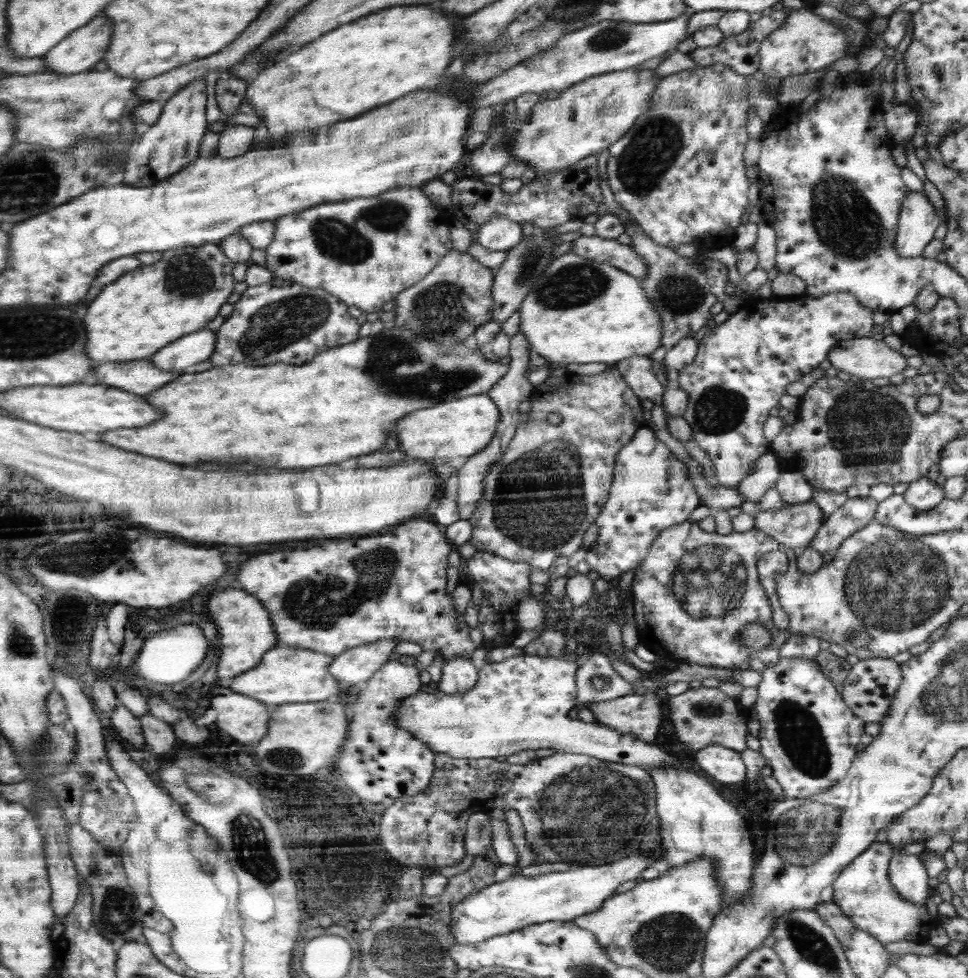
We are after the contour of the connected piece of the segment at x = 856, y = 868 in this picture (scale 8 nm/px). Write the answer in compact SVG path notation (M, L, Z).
M875 842L862 852L831 885L834 889L833 901L838 903L842 913L854 920L858 927L882 941L882 944L900 940L927 942L930 930L944 926L943 921L938 916L932 918L925 904L910 902L891 886L889 864L893 852L892 845L880 842Z

